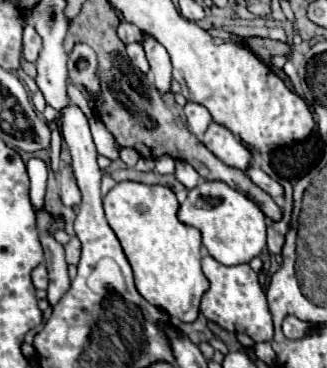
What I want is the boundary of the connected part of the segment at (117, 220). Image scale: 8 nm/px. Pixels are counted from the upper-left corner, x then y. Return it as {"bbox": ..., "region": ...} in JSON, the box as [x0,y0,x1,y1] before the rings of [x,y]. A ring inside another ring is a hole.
{"bbox":[103,181,209,321],"region":[[[123,181],[103,197],[103,209],[133,267],[137,291],[173,321],[195,321],[209,281],[201,271],[201,233],[177,219],[179,201],[175,193],[163,185]]]}

